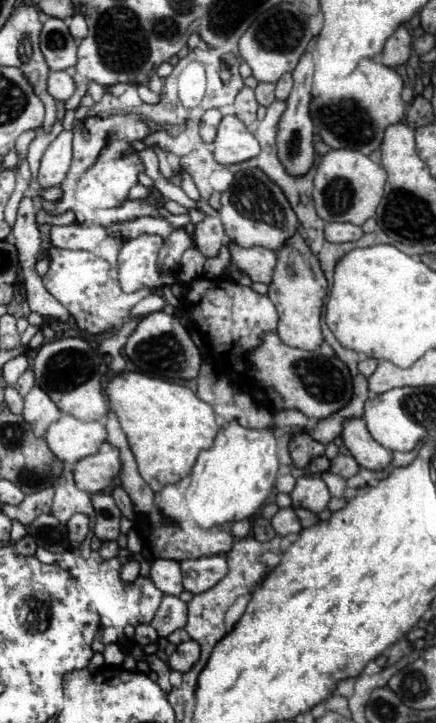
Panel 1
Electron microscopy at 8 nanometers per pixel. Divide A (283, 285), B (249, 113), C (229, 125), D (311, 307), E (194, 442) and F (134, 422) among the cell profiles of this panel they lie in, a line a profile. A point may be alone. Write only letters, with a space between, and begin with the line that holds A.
A D
B
C
E F

